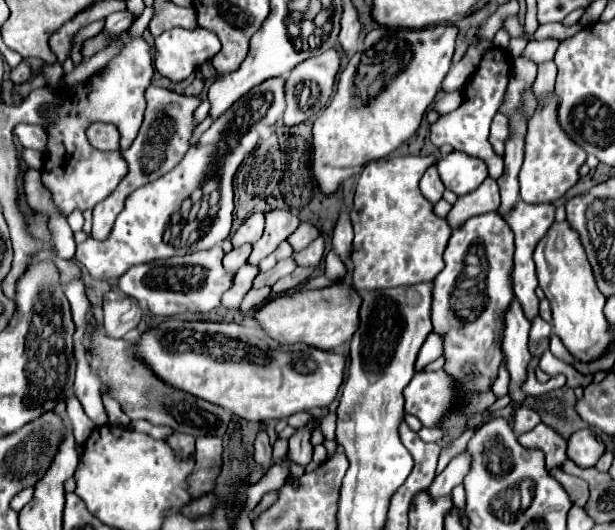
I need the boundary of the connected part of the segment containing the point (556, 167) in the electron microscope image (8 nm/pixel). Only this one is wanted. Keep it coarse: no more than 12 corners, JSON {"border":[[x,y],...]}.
{"border":[[538,103],[524,137],[520,199],[552,203],[586,161]]}

